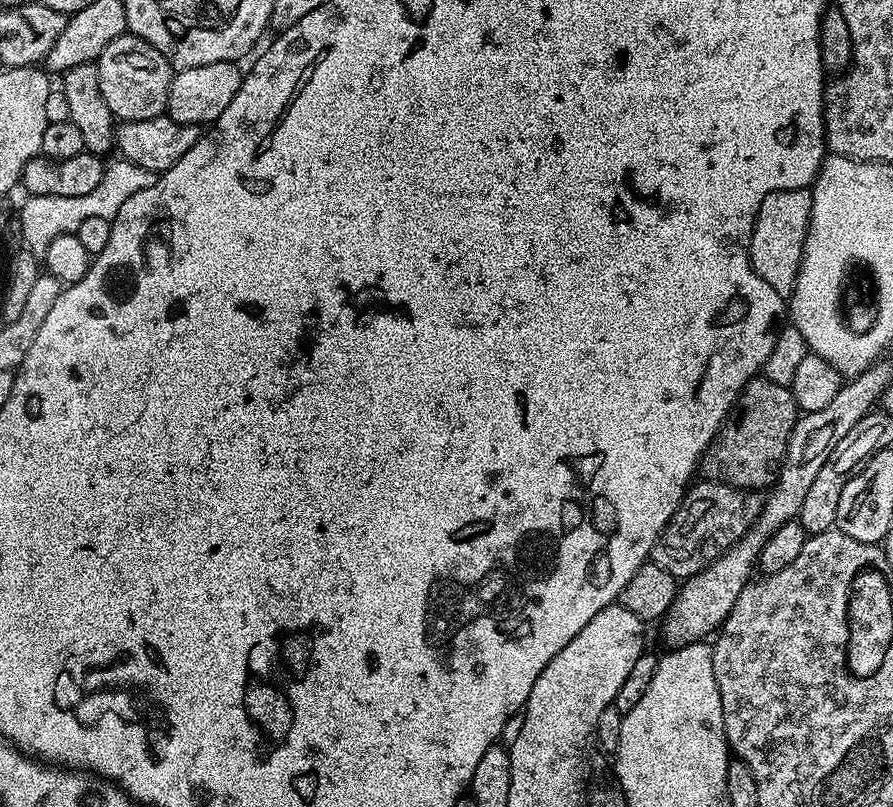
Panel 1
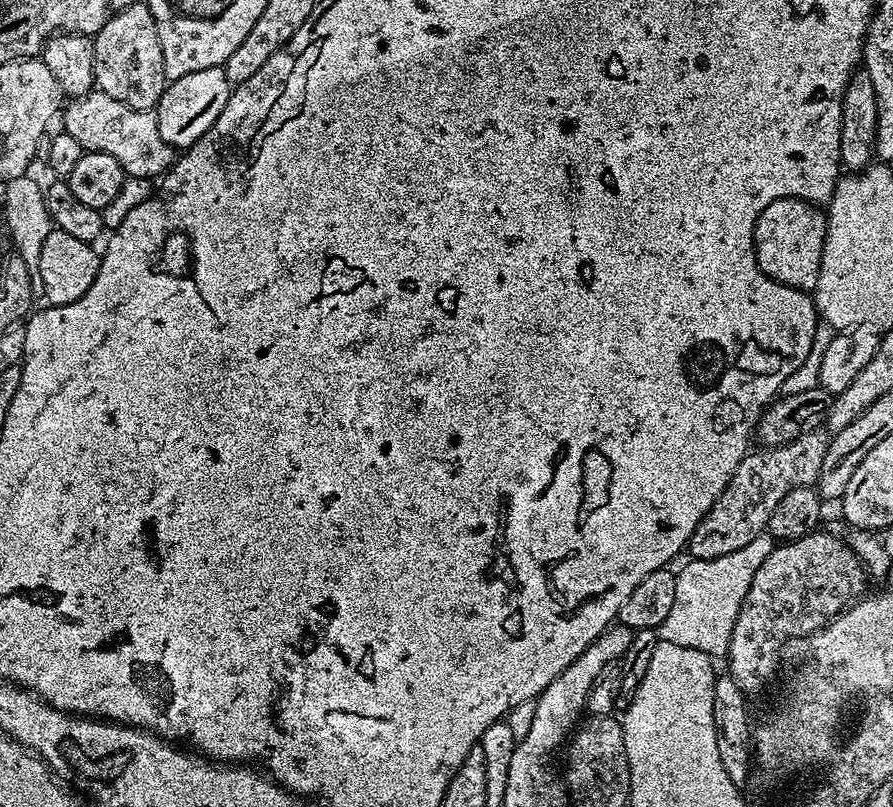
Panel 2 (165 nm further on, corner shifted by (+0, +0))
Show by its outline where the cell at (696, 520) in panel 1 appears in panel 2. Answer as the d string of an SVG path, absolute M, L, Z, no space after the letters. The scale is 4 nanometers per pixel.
M824 430L803 432L794 442L781 444L778 448L749 451L730 478L726 490L722 490L714 506L710 506L694 530L686 549L687 555L694 560L721 558L767 533L770 514L774 514L778 502L782 502L790 490L815 485L818 474L822 474L829 439L829 433Z

